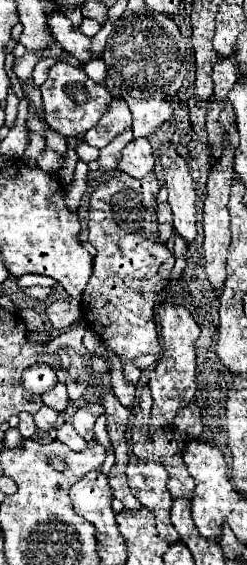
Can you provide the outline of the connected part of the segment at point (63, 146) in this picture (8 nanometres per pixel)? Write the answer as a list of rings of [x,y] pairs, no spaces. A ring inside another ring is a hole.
[[[49,129],[47,135],[45,135],[45,141],[47,141],[47,147],[49,147],[49,149],[55,149],[55,151],[59,151],[61,155],[65,155],[65,151],[67,151],[67,141],[65,141],[63,135],[59,135],[59,133],[55,133],[53,129]]]

